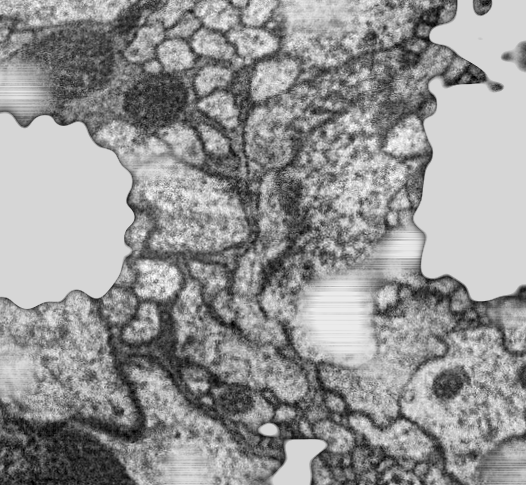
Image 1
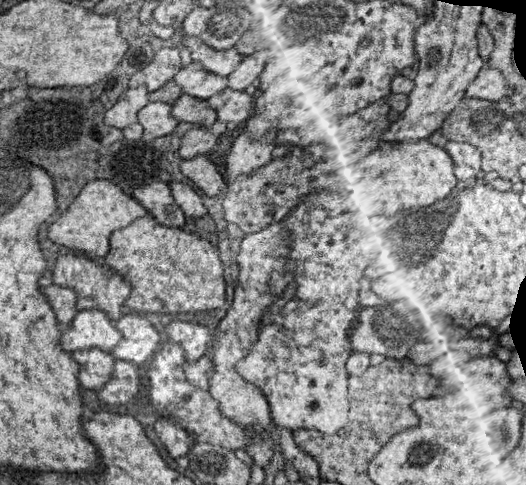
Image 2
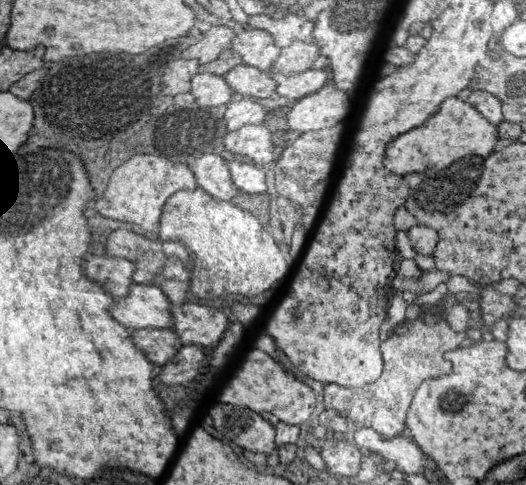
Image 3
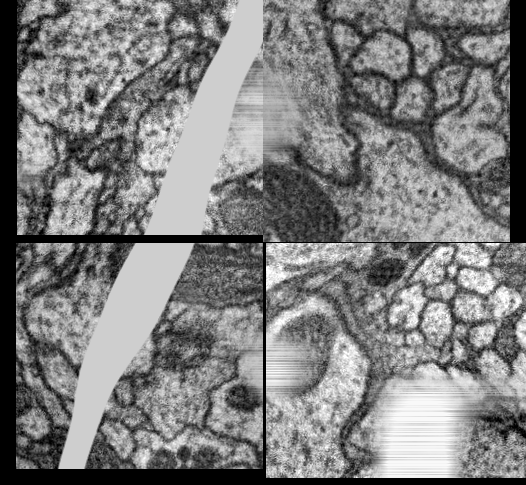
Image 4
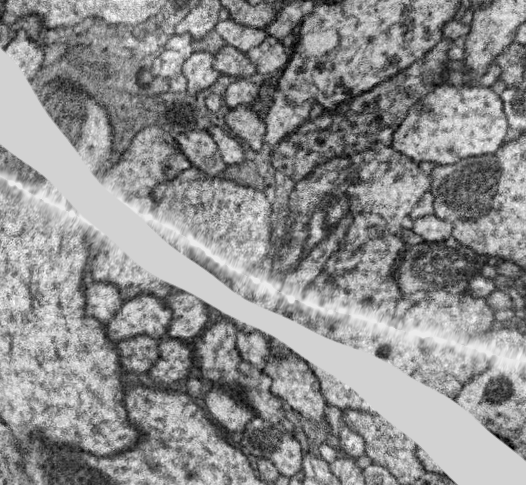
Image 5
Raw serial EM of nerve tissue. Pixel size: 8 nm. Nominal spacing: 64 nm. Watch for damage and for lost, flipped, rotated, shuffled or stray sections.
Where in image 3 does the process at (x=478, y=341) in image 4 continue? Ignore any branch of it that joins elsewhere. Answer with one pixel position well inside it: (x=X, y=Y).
(x=245, y=111)

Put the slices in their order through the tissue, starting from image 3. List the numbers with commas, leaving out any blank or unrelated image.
3, 1, 2, 5, 4

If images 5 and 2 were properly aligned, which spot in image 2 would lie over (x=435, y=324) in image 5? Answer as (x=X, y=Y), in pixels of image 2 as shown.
(x=383, y=383)

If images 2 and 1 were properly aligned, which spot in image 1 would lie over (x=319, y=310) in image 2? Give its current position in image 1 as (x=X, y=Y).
(x=344, y=244)

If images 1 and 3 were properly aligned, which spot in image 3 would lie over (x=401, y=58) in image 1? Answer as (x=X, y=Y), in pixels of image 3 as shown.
(x=394, y=70)

